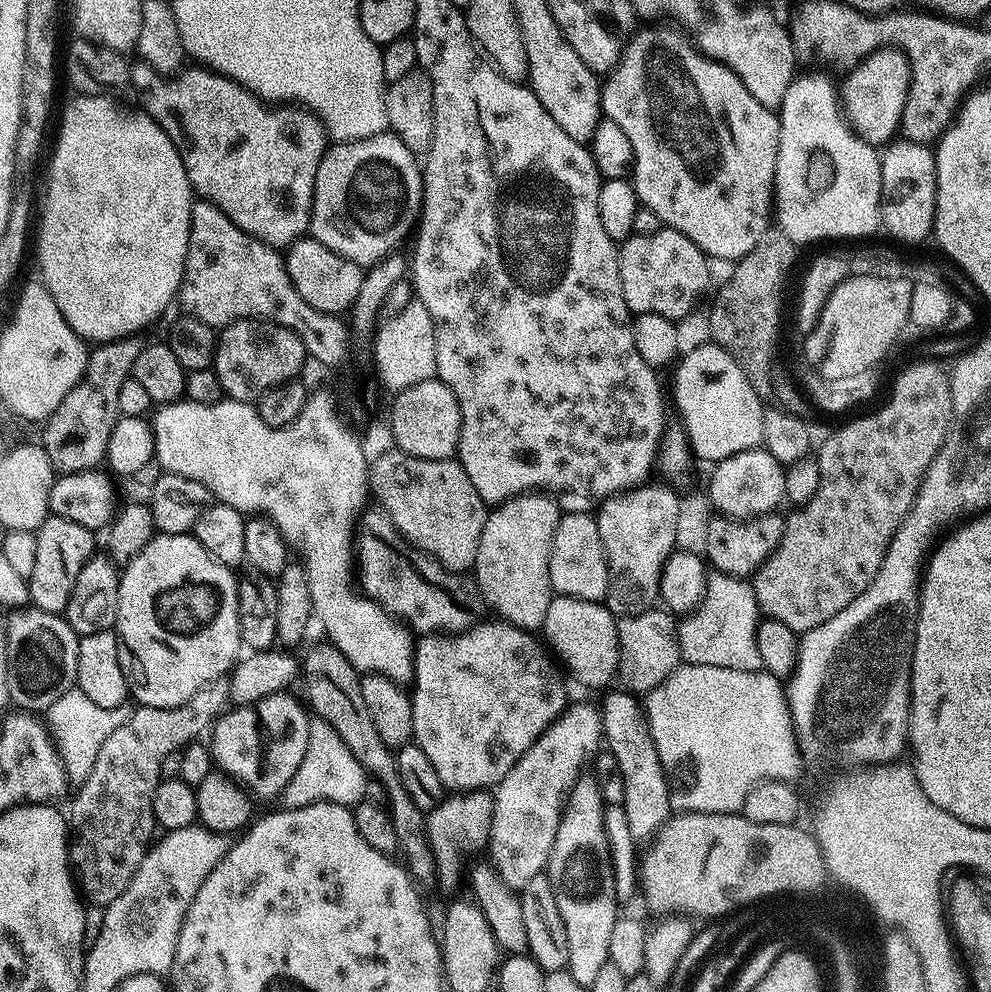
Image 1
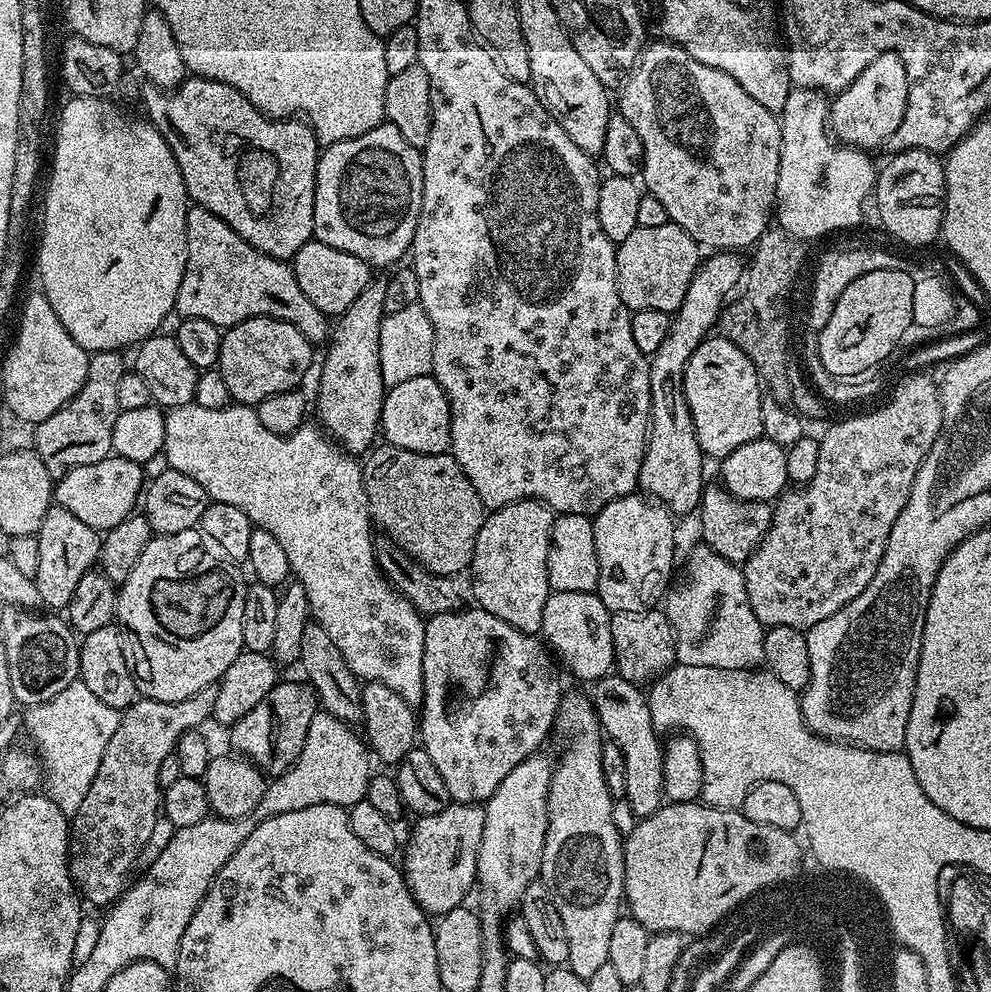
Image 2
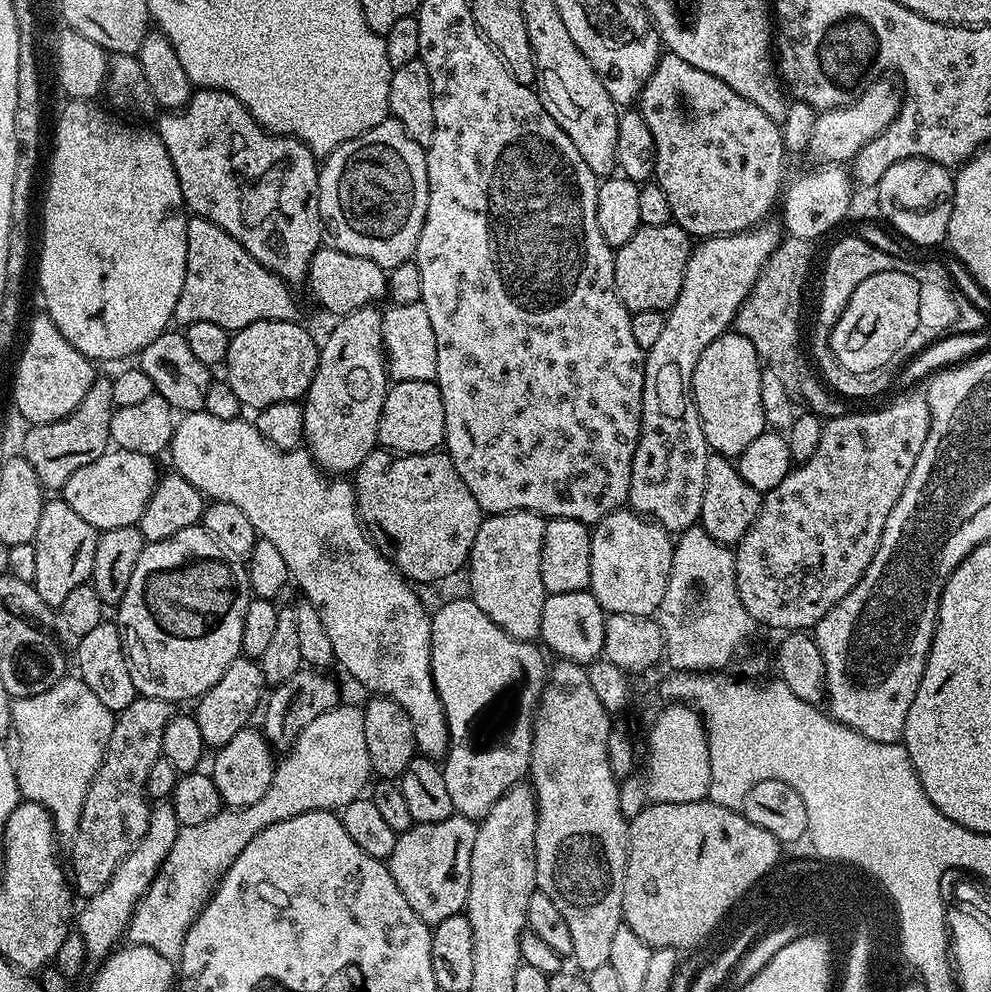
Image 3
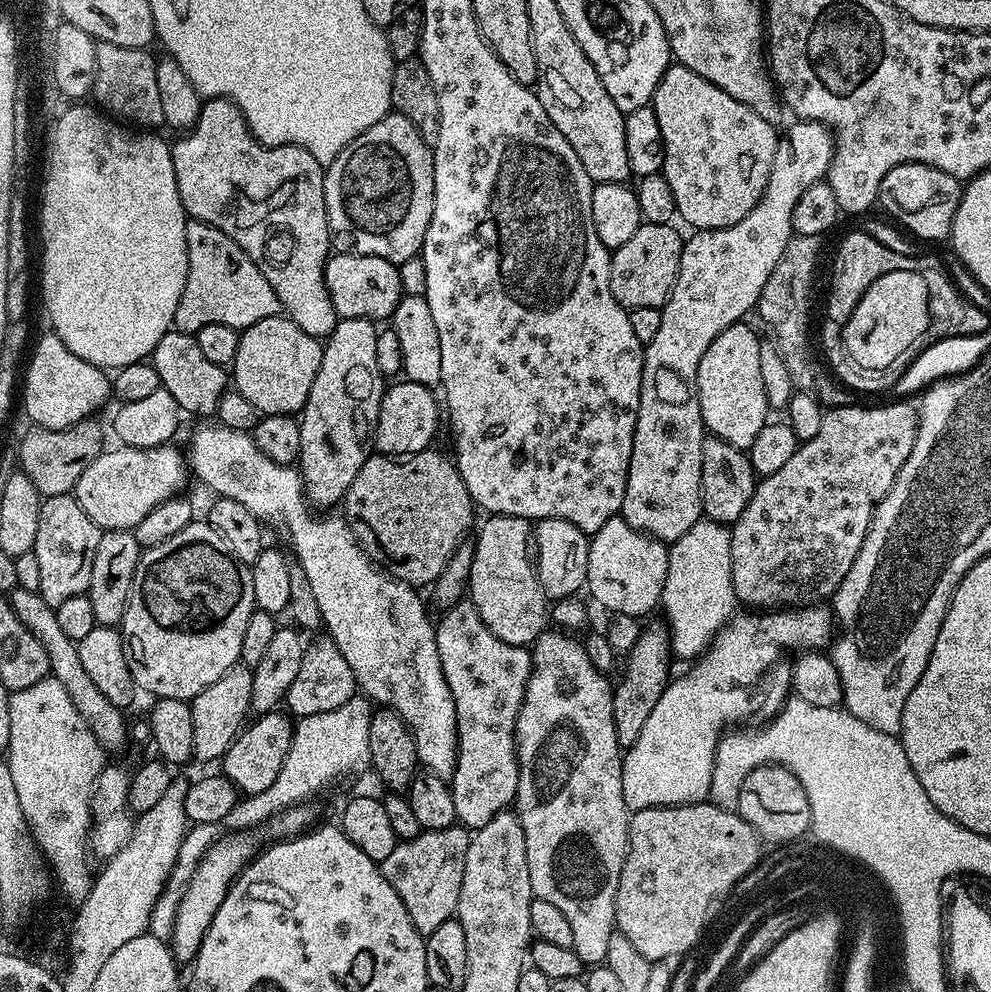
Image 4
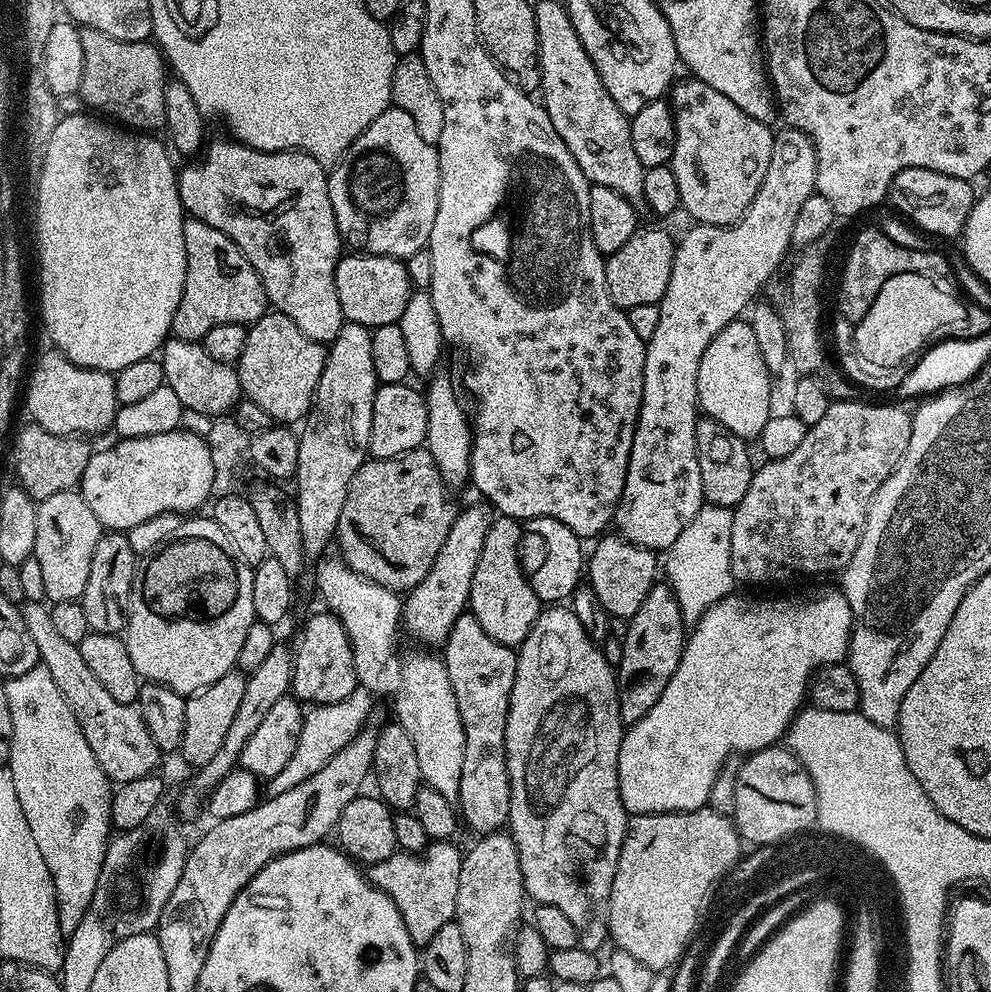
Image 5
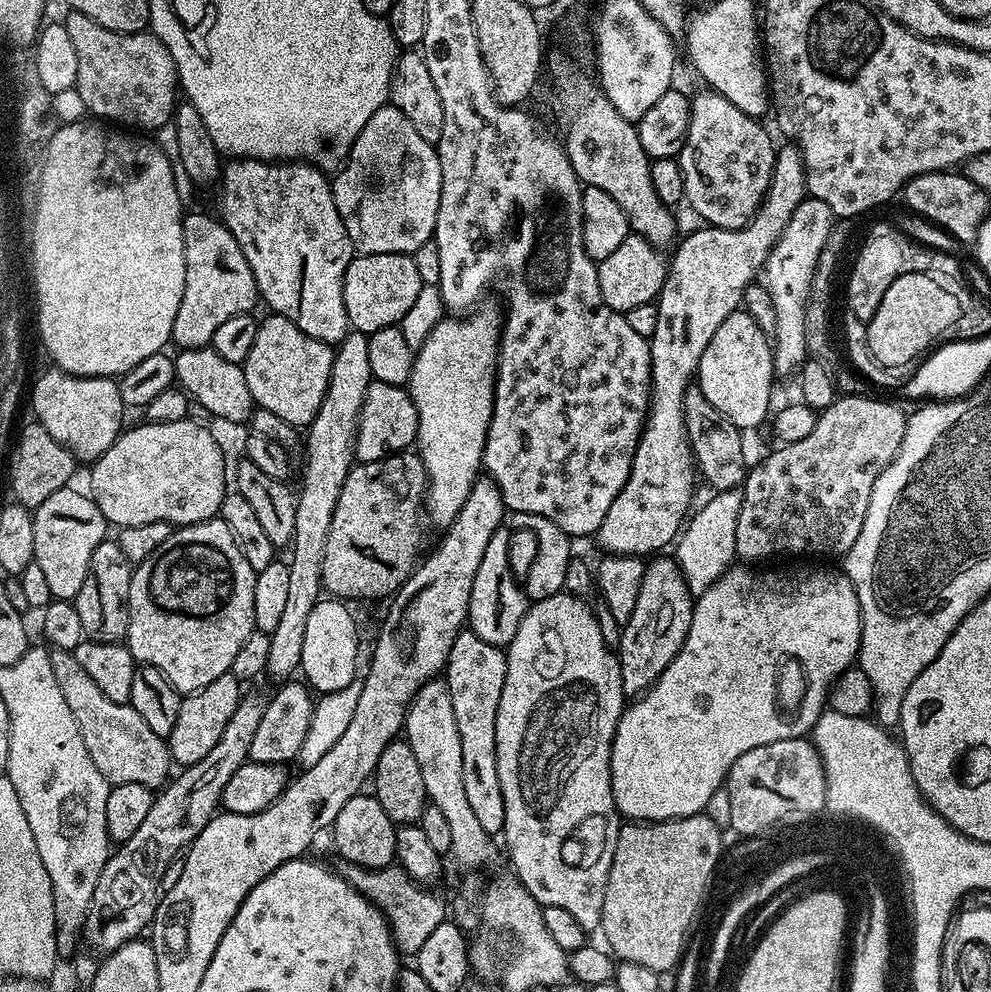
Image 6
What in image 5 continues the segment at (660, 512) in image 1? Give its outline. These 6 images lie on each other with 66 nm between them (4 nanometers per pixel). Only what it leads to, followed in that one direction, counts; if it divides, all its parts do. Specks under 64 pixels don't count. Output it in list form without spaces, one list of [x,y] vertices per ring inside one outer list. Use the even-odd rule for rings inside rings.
[[[604,534],[595,541],[596,549],[591,549],[586,560],[586,580],[592,585],[598,602],[609,617],[630,618],[638,614],[638,606],[646,602],[646,594],[658,582],[656,576],[657,553],[651,548],[631,544],[619,534]]]

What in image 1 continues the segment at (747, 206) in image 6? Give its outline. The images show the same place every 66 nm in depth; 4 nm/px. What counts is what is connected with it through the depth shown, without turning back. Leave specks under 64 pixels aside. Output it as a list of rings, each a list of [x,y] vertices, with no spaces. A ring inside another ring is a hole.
[[[637,27],[633,31],[620,60],[607,73],[600,90],[600,111],[607,119],[618,122],[626,138],[630,138],[630,179],[637,201],[654,210],[663,227],[686,234],[713,261],[738,261],[754,250],[774,216],[772,187],[778,162],[780,117],[742,86],[742,78],[734,70],[704,55],[679,27],[644,27],[648,28]]]

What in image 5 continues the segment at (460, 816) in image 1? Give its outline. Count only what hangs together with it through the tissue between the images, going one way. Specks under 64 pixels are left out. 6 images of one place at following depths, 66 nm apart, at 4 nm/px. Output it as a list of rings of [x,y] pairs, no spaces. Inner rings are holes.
[[[433,840],[421,852],[397,850],[390,858],[377,864],[367,865],[368,881],[382,890],[398,906],[402,922],[410,934],[413,944],[423,946],[442,930],[442,926],[456,919],[458,902],[458,874],[462,870],[462,852],[449,840]]]

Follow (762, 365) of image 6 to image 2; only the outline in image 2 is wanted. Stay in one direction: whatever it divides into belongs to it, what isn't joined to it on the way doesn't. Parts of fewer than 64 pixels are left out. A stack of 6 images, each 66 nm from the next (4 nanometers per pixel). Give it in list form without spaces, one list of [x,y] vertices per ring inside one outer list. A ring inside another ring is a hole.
[[[722,334],[709,335],[694,354],[690,354],[684,371],[684,393],[698,446],[705,457],[723,458],[738,450],[738,446],[746,446],[746,442],[764,435],[760,388],[762,392],[762,381],[754,362]]]

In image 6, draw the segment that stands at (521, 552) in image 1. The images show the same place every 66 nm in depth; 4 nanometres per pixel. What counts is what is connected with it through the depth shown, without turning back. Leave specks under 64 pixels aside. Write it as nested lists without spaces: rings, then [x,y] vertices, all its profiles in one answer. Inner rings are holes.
[[[501,526],[494,538],[490,538],[490,543],[482,554],[482,563],[478,565],[478,574],[474,574],[467,627],[474,634],[478,634],[482,642],[507,646],[514,634],[518,634],[518,626],[529,607],[530,601],[524,595],[521,581],[512,573],[512,536],[507,532],[507,527]]]

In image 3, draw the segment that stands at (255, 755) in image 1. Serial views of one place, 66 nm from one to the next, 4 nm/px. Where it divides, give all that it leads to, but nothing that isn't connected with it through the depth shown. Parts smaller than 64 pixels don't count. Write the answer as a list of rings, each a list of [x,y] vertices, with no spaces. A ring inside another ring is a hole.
[[[301,666],[290,678],[286,678],[286,682],[271,689],[262,708],[262,716],[264,712],[262,731],[273,749],[291,748],[298,734],[302,734],[302,730],[306,730],[306,726],[310,726],[310,722],[314,722],[318,714],[326,714],[326,710],[341,703],[340,688],[328,675],[327,671]]]

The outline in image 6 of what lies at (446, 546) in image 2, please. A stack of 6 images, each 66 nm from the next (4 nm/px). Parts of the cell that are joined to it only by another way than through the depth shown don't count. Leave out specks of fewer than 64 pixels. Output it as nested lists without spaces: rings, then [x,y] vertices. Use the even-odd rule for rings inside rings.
[[[405,450],[395,453],[381,460],[357,463],[348,472],[348,477],[344,485],[340,487],[338,496],[338,506],[334,508],[334,518],[330,522],[330,534],[326,538],[326,550],[322,558],[322,585],[328,588],[333,597],[349,598],[348,596],[385,596],[391,597],[402,585],[411,578],[413,572],[418,567],[418,561],[421,559],[420,543],[424,540],[424,524],[426,525],[426,497],[428,494],[428,471],[422,462],[419,454],[412,450]]]

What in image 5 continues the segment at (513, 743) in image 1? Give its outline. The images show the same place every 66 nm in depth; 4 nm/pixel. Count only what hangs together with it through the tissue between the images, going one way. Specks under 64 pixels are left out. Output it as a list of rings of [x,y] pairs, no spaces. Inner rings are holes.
[[[465,614],[454,622],[454,626],[450,630],[448,637],[444,639],[442,645],[442,659],[446,670],[450,674],[450,686],[454,686],[454,698],[458,698],[458,714],[462,714],[462,730],[466,734],[466,754],[462,757],[462,782],[458,786],[458,815],[462,821],[463,827],[468,827],[470,831],[476,832],[477,837],[488,836],[492,832],[501,831],[508,823],[508,815],[510,814],[510,778],[506,770],[506,754],[504,753],[504,739],[506,738],[506,714],[510,706],[510,690],[514,690],[514,674],[516,673],[516,652],[509,645],[502,642],[494,642],[494,638],[490,638],[490,634],[486,634],[486,630],[482,630],[482,626],[478,626],[478,618],[474,618],[471,614]]]

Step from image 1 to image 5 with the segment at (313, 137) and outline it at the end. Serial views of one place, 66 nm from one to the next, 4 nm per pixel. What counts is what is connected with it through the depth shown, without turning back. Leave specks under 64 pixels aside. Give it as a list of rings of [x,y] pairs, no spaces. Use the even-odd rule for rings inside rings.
[[[231,138],[216,140],[211,144],[212,141],[203,149],[202,155],[199,158],[185,163],[188,165],[185,168],[181,167],[179,169],[180,201],[184,204],[185,213],[208,228],[221,228],[224,231],[225,237],[229,241],[233,240],[236,243],[233,245],[235,245],[239,252],[246,254],[250,266],[254,266],[256,276],[262,282],[262,286],[268,295],[268,303],[275,311],[289,316],[294,322],[294,326],[298,326],[298,330],[302,330],[302,334],[306,334],[310,338],[321,342],[331,342],[340,332],[340,327],[346,321],[342,314],[342,306],[338,302],[338,290],[336,289],[336,267],[342,255],[342,241],[340,239],[340,231],[338,230],[338,222],[334,218],[334,206],[330,206],[328,172],[325,165],[318,163],[313,156],[306,154],[303,150],[263,152],[257,148],[251,148],[245,144],[241,144],[239,140]]]

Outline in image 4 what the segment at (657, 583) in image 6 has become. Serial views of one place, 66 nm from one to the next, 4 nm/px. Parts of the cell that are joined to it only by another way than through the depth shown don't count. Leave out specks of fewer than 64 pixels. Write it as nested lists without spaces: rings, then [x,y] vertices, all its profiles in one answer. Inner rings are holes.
[[[666,623],[644,624],[639,629],[637,640],[626,652],[628,661],[624,664],[624,677],[620,685],[615,685],[612,693],[612,713],[614,714],[614,730],[621,749],[628,749],[638,742],[638,734],[642,734],[642,726],[646,726],[646,718],[650,718],[650,710],[658,706],[658,698],[662,698],[664,687],[670,682],[668,671],[674,663],[671,638]]]

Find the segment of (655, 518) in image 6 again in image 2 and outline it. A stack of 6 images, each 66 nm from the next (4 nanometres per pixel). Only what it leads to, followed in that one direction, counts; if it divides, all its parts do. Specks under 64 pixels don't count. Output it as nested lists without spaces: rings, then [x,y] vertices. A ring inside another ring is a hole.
[[[884,52],[870,62],[850,82],[847,90],[831,97],[828,106],[828,127],[835,139],[861,150],[873,150],[887,145],[890,134],[902,126],[902,114],[906,114],[908,101],[908,75],[902,58],[896,52]],[[716,250],[712,256],[703,261],[697,268],[694,278],[690,282],[690,290],[686,290],[686,298],[682,298],[682,306],[672,316],[670,334],[662,341],[662,346],[650,358],[650,398],[652,409],[648,419],[648,443],[644,446],[644,457],[640,467],[639,491],[643,495],[660,501],[673,514],[693,513],[700,504],[700,495],[706,487],[704,480],[704,463],[706,457],[698,446],[698,438],[694,430],[694,422],[690,414],[690,406],[686,402],[684,393],[684,371],[690,354],[701,342],[708,339],[710,333],[717,327],[720,313],[724,311],[726,301],[731,297],[734,289],[739,285],[740,278],[746,267],[743,259],[739,260],[737,253],[732,250]]]

